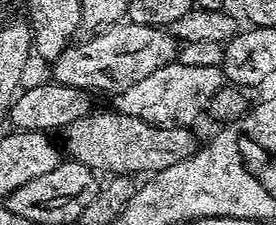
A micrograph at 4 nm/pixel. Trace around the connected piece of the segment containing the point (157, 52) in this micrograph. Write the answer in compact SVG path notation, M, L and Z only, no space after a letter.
M124 20L92 33L88 38L91 38L88 42L76 41L67 46L65 52L50 63L50 81L88 92L100 90L103 94L114 96L122 94L125 88L133 88L137 80L145 80L149 72L157 72L157 68L168 66L177 58L177 39L167 28Z

